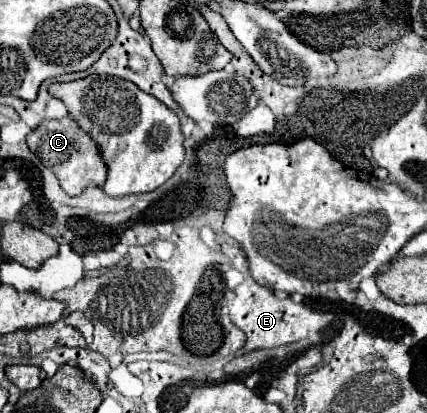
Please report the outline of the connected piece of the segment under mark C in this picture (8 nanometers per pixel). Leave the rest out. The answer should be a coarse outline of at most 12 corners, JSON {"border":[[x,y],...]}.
{"border":[[74,119],[44,121],[30,151],[68,195],[104,185],[96,143]]}

